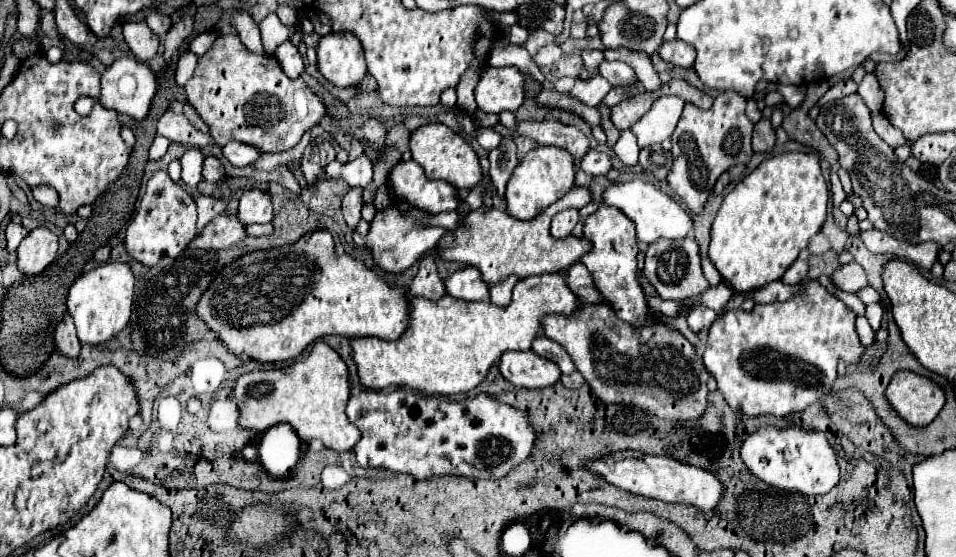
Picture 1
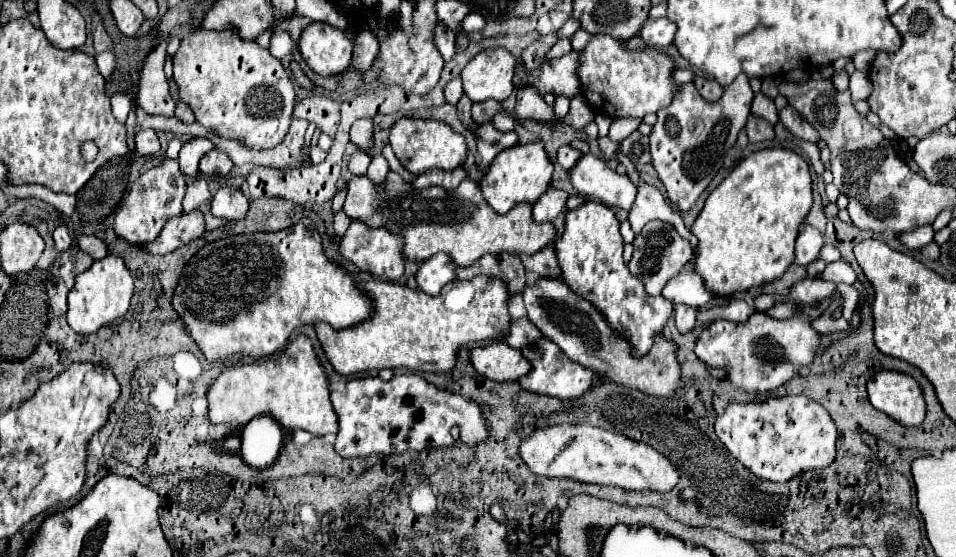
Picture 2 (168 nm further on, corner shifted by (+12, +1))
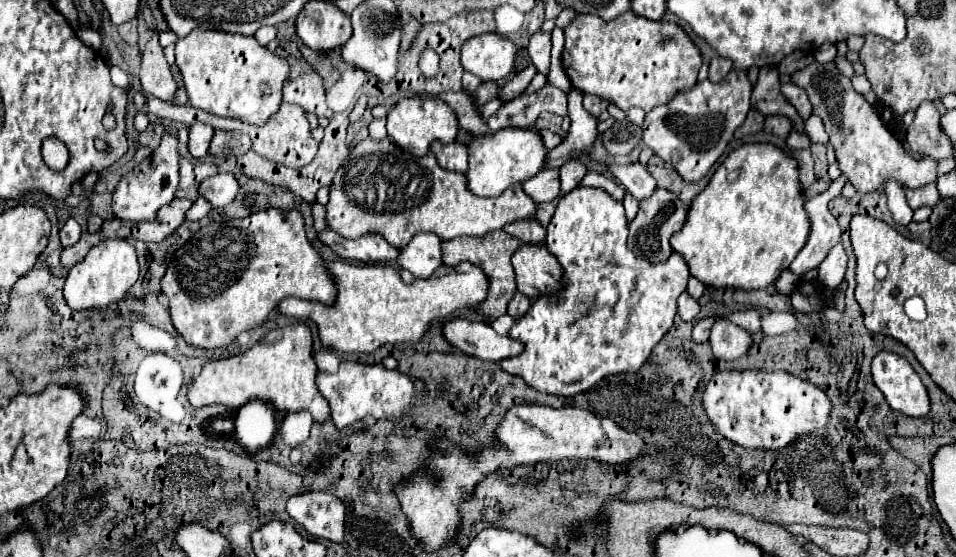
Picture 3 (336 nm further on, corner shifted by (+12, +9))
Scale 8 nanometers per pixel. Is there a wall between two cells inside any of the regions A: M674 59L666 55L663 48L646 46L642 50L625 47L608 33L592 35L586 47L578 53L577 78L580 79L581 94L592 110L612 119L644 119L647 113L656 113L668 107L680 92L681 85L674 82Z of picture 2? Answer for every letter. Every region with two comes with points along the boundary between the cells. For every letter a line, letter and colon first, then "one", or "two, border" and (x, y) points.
A: one

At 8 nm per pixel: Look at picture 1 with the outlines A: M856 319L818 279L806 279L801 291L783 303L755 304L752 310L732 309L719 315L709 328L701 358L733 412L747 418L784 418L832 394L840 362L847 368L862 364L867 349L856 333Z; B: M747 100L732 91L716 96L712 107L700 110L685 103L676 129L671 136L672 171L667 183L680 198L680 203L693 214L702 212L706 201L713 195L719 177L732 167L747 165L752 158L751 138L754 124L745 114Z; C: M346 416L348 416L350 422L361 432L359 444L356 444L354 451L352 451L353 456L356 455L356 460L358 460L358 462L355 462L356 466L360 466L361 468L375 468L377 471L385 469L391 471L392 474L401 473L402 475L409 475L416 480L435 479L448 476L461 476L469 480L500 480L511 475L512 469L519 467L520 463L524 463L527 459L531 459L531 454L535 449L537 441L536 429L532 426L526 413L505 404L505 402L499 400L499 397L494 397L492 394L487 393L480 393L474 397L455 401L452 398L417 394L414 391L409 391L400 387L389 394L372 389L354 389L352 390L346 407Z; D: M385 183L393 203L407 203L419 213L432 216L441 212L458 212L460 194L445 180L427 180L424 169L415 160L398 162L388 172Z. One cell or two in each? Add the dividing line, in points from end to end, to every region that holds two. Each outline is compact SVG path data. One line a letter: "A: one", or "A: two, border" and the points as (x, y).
A: one
B: one
C: one
D: one

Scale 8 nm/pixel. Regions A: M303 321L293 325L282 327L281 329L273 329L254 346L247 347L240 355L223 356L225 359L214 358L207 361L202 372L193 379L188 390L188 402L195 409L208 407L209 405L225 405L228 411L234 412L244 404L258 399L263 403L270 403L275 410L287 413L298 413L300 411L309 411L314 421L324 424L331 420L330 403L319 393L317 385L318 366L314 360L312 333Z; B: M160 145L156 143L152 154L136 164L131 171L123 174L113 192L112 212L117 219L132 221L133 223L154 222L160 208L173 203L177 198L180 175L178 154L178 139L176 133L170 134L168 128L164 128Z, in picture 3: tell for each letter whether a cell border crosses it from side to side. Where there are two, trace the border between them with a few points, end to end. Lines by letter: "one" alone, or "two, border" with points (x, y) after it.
A: one
B: one

